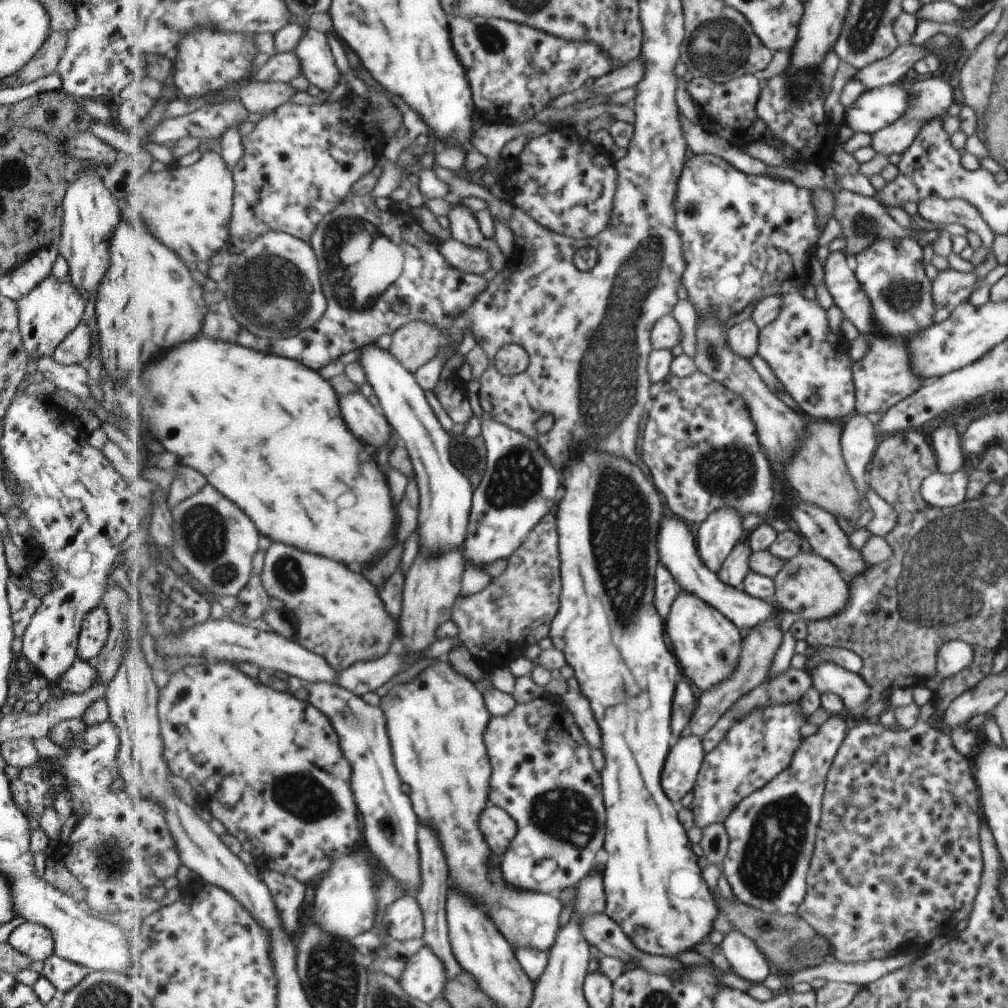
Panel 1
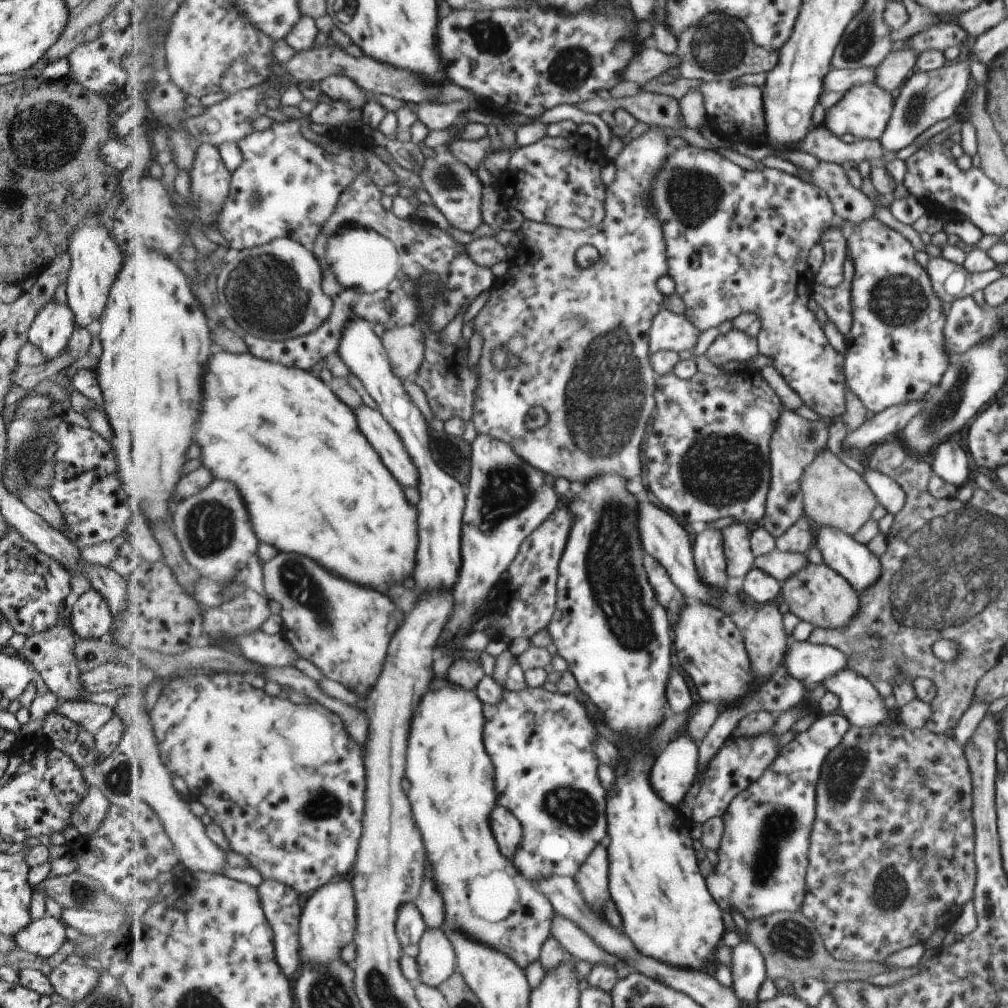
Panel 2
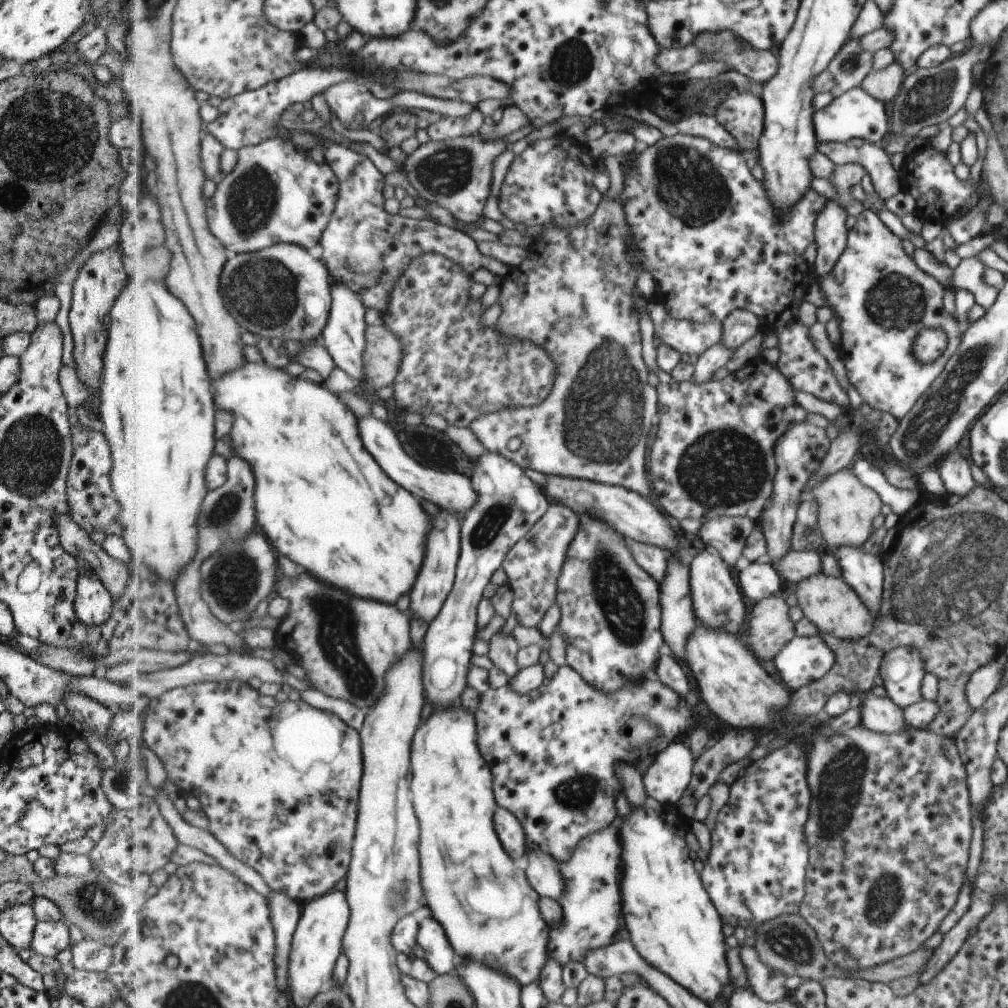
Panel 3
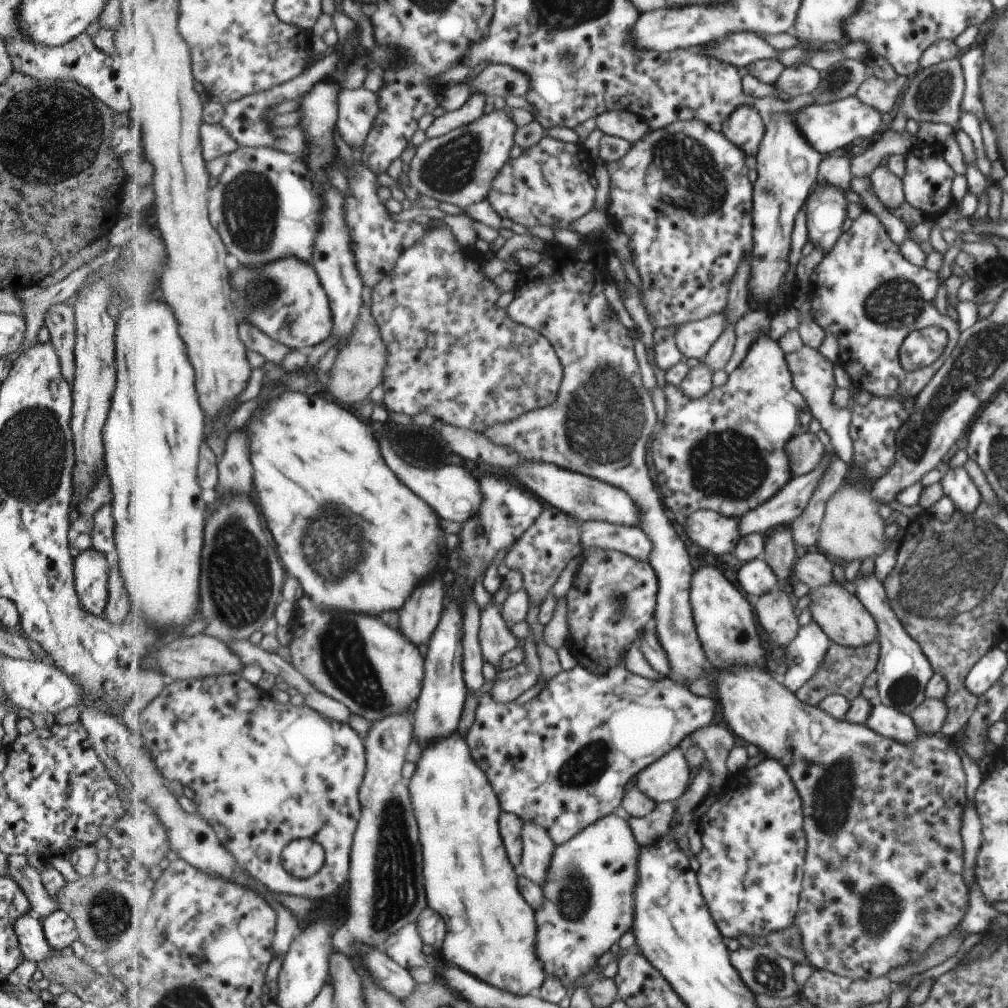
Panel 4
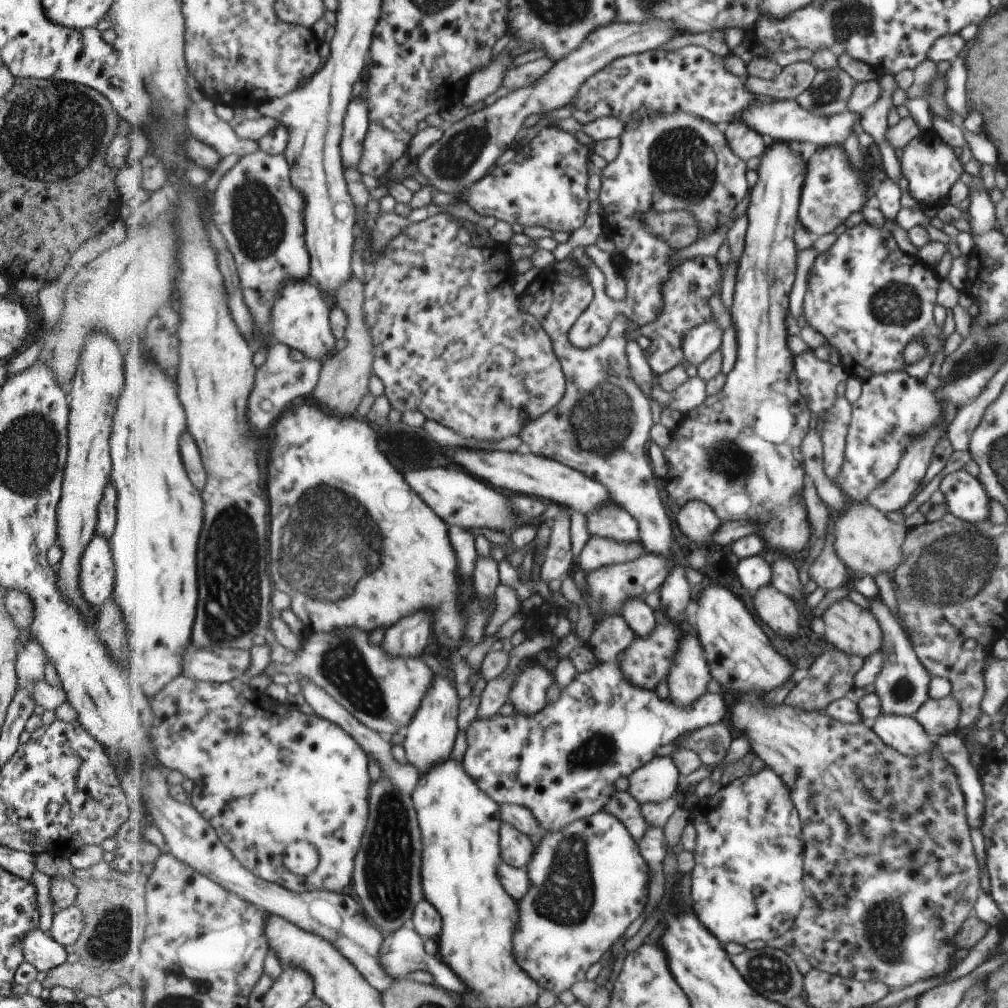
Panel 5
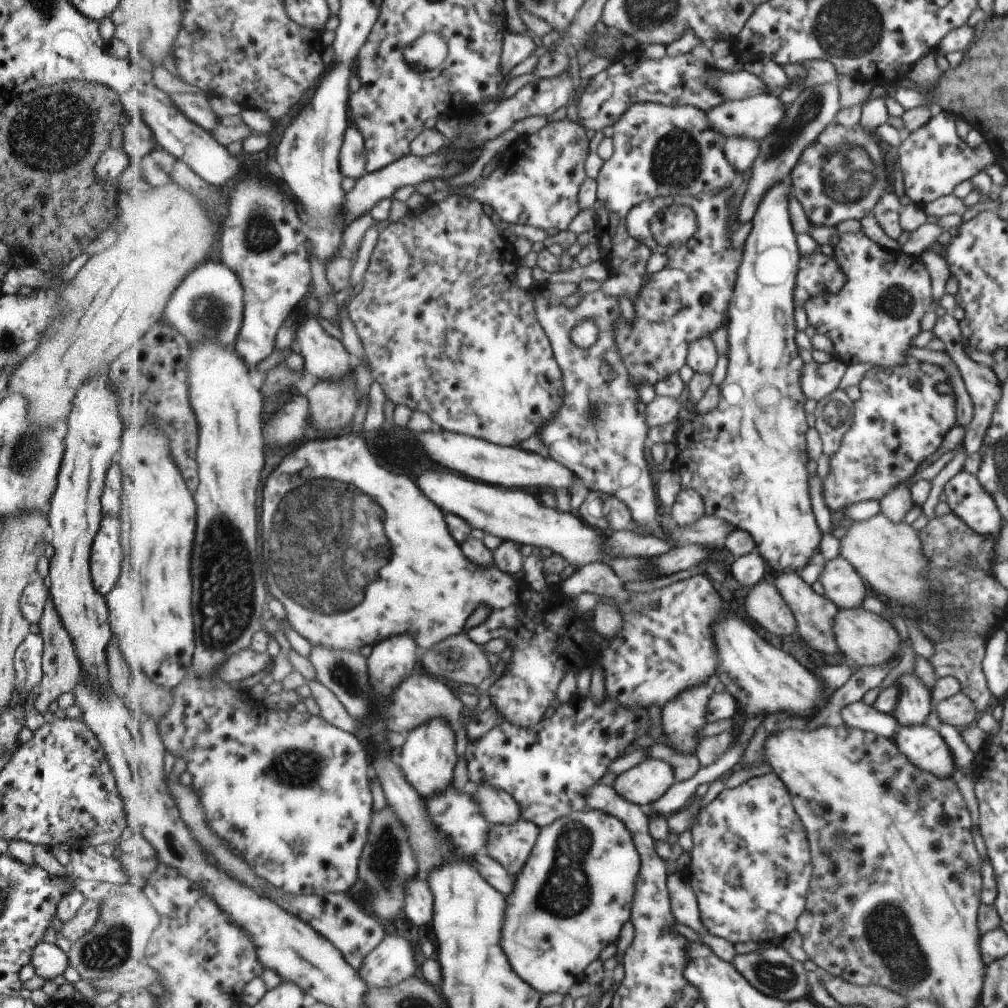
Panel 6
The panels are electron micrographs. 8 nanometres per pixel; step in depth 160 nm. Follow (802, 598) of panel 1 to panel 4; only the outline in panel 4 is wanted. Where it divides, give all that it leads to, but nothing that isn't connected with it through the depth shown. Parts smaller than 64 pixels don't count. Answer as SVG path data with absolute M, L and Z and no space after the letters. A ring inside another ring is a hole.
M837 582L817 587L809 591L810 617L820 626L823 634L833 644L843 647L865 647L877 640L874 618L869 616L870 611L861 603L857 596L845 591Z

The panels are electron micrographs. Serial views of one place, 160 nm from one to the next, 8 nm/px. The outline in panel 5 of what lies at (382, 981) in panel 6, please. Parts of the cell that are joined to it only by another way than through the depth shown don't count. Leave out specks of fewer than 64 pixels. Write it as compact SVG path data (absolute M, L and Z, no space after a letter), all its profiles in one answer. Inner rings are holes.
M400 928L389 936L384 938L379 956L379 962L383 965L388 973L395 979L399 977L410 977L417 971L429 970L435 977L436 984L444 989L453 992L467 992L466 984L457 976L447 963L444 963L439 955L429 955L425 952L423 946L423 937L415 930L415 928Z

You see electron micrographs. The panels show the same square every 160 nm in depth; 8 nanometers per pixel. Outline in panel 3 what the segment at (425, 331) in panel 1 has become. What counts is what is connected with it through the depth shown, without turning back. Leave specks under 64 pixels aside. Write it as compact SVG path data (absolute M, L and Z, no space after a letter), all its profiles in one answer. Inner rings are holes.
M383 322L369 325L366 330L364 380L369 389L385 388L398 378L405 348L402 340Z

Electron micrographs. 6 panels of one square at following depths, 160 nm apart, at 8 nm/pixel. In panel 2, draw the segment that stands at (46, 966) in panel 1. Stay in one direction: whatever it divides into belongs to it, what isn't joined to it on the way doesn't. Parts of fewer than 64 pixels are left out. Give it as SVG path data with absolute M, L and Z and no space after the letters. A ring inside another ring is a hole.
M65 962L52 966L48 979L54 992L70 1004L86 998L97 986L100 974L84 964L69 965Z

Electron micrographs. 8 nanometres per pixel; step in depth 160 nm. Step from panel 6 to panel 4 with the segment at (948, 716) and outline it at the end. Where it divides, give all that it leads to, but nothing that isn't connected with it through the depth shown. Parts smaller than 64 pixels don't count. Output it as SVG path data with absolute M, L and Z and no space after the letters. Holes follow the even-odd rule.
M922 700L917 708L908 713L919 734L939 734L940 728L945 723L947 709L943 700Z

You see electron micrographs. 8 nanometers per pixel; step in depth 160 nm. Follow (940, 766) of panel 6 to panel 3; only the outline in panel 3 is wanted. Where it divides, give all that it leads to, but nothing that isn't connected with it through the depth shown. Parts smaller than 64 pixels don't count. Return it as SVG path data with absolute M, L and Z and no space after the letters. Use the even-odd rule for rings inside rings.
M855 695L854 702L860 708L860 724L873 732L890 735L897 734L906 724L902 709L895 706L887 697Z

